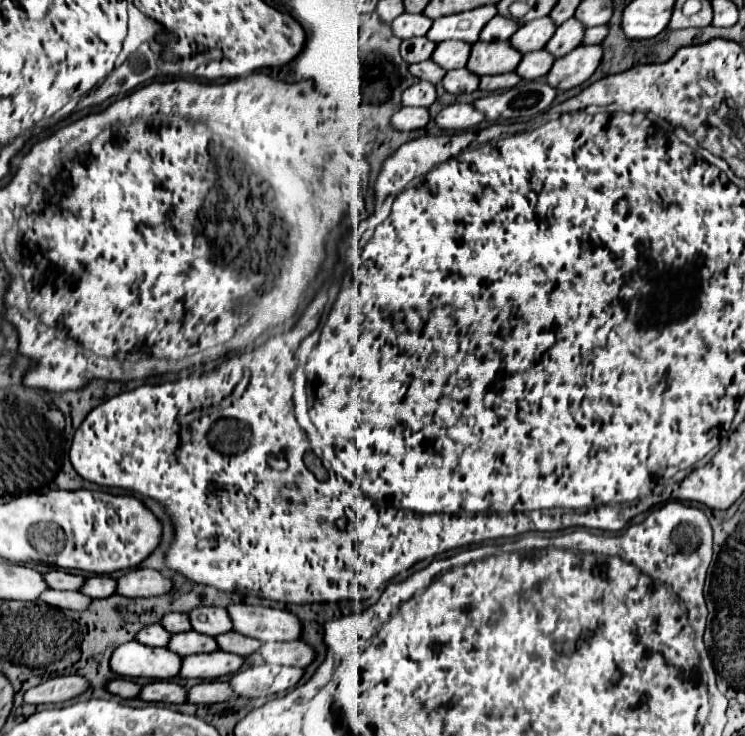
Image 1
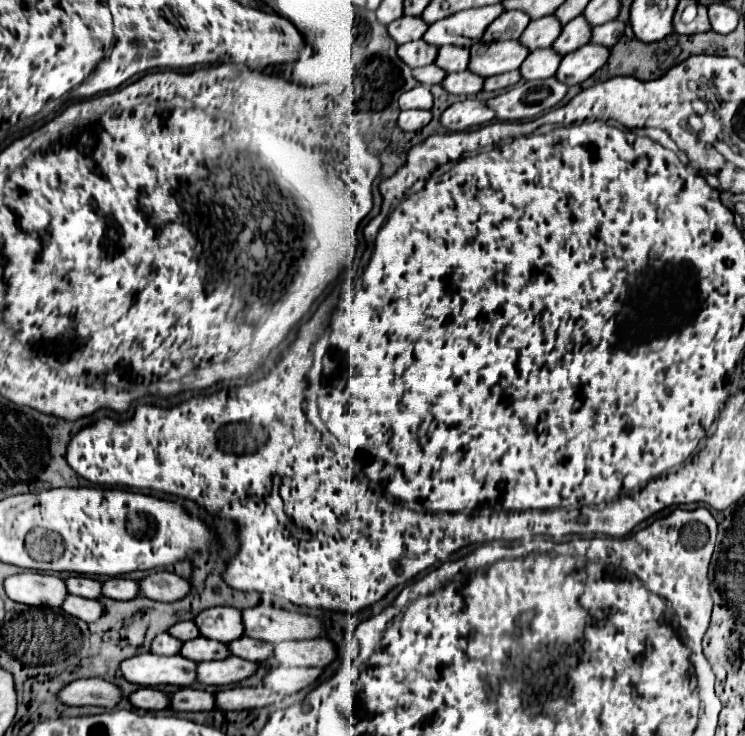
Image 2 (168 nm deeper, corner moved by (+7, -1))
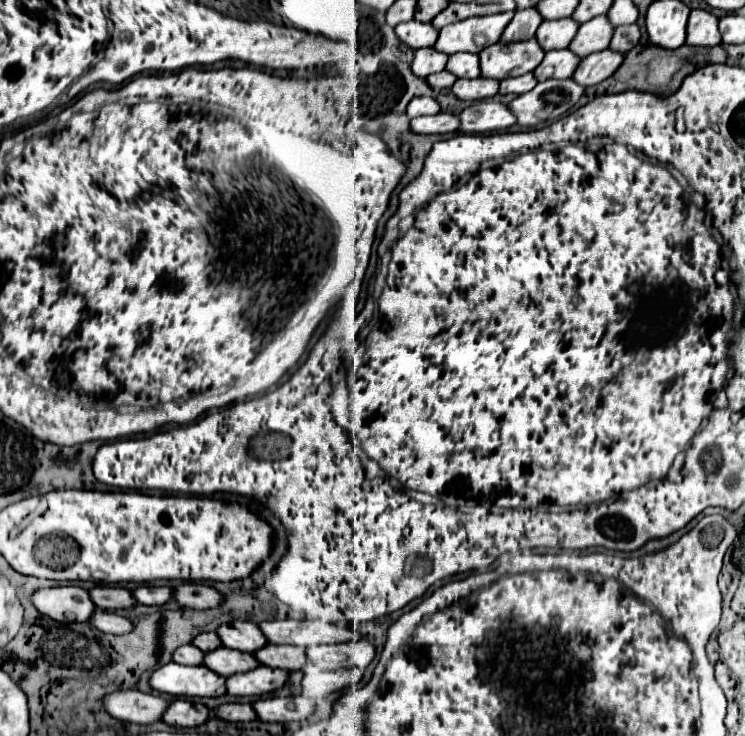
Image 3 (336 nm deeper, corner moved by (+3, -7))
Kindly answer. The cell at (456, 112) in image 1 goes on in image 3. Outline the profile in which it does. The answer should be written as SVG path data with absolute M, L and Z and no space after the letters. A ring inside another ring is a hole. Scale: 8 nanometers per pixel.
M480 100L460 112L460 132L486 134L494 130L506 130L516 122L508 106L500 102Z

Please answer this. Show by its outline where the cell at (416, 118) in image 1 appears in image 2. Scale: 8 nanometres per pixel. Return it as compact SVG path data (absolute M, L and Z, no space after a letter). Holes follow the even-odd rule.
M404 110L400 112L398 126L402 130L420 130L432 120L432 112L428 110Z

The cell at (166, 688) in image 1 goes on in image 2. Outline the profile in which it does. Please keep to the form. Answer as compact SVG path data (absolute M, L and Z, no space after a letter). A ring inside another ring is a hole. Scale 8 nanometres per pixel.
M182 688L176 694L172 694L172 708L186 712L210 712L216 710L216 698L214 694L204 690Z

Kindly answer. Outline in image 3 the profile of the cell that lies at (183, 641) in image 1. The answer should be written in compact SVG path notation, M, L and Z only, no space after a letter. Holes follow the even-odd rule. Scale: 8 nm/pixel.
M220 646L218 650L212 650L212 652L204 654L204 666L226 678L226 676L236 674L236 672L252 670L252 668L258 666L258 662L252 654L236 652L232 648Z

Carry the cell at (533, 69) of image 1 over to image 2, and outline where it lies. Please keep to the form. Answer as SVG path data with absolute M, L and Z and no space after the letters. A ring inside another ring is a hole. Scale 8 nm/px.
M540 48L532 50L530 56L520 66L524 80L536 80L536 78L550 78L556 74L560 66L562 54L558 54L554 48Z

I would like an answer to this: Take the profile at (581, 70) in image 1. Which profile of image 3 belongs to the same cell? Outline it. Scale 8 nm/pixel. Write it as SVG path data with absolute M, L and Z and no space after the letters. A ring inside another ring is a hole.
M608 48L602 52L594 52L580 60L580 66L574 70L572 80L584 88L600 84L602 80L610 78L618 70L622 60L624 56L620 52L612 52Z

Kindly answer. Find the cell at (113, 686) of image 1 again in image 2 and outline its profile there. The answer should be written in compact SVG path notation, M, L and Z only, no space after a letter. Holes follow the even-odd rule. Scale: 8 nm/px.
M140 688L128 696L128 700L142 710L150 712L162 712L168 710L168 692L154 690L154 688Z

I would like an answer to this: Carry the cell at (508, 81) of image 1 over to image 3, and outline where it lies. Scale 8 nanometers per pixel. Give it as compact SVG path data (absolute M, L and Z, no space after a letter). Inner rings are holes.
M522 74L516 78L506 78L500 82L500 94L522 94L532 90L532 86L536 86L536 78L534 74Z

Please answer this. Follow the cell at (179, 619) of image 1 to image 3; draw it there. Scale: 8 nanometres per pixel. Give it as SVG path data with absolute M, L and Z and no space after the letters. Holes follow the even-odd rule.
M202 632L202 634L198 634L198 636L192 640L192 644L194 644L196 648L200 648L202 652L210 652L210 650L216 650L218 646L222 646L222 644L220 644L220 638L216 638L214 632Z

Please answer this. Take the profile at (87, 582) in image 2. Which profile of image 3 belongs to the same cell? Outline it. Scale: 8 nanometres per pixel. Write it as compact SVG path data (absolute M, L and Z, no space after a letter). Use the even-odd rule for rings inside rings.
M96 586L88 590L92 602L102 610L116 610L116 608L132 608L136 602L132 602L132 594L126 588L118 586Z

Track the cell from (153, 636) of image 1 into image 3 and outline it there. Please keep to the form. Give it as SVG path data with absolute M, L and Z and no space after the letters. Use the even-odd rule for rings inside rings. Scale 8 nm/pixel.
M184 644L174 650L172 660L178 664L186 664L186 666L200 666L202 656L204 656L202 650L196 650L196 646L192 646L192 644Z

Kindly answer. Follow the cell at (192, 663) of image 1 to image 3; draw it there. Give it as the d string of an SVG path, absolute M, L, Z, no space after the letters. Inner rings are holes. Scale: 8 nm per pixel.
M258 666L248 672L238 672L226 678L226 692L232 696L260 696L284 686L288 678L286 670Z

